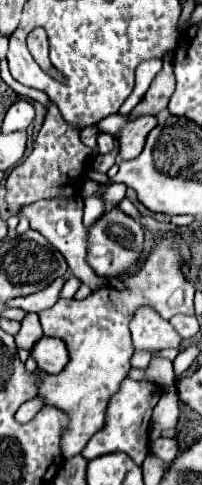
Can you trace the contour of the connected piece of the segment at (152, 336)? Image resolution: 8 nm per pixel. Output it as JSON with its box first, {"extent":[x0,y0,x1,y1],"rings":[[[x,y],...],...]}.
{"extent":[131,309,181,353],"rings":[[[139,309],[139,313],[131,321],[131,337],[135,351],[157,353],[167,347],[179,347],[181,337],[171,329],[169,321],[161,319],[153,309]]]}

